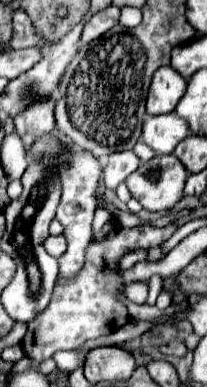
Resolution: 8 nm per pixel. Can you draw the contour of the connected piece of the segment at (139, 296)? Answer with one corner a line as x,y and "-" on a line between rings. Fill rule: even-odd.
129,282
125,288
125,294
131,302
135,304
145,304
147,302
147,284
143,282

